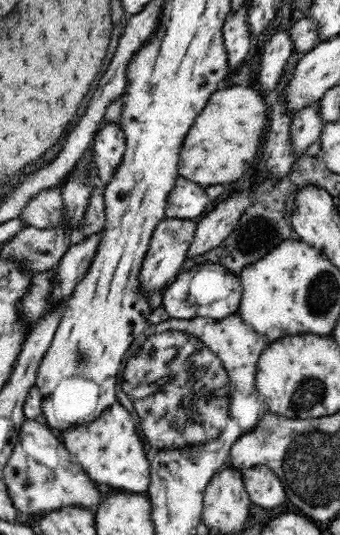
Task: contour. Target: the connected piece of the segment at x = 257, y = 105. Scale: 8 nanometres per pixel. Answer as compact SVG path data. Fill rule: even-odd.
M244 85L226 86L214 92L186 136L179 156L179 176L204 187L217 184L231 187L244 180L242 176L246 172L252 172L252 166L258 162L262 138L267 131L266 120L269 120L270 103L262 92Z

